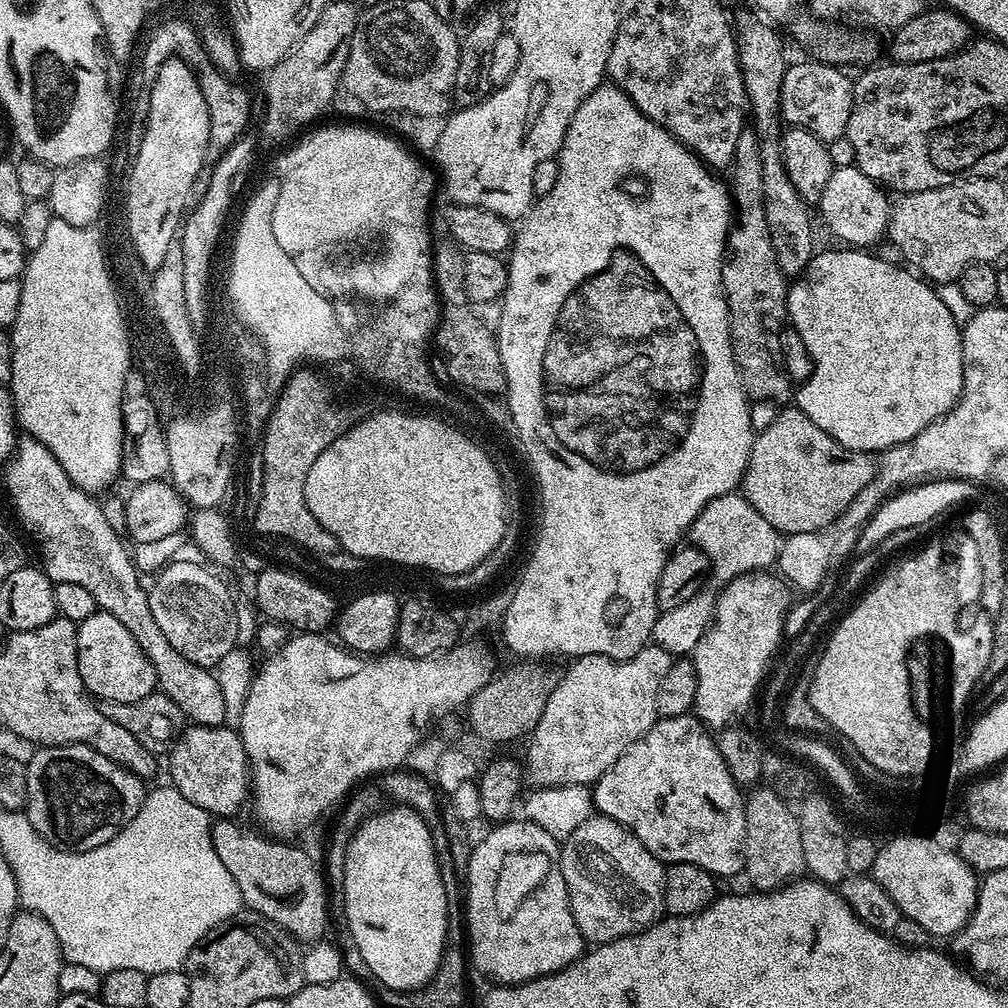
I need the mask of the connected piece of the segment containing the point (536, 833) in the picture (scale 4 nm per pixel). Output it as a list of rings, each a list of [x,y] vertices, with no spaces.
[[[509,818],[497,823],[481,840],[477,839],[472,845],[470,854],[470,866],[466,873],[466,895],[462,900],[462,907],[468,924],[468,940],[466,939],[466,952],[470,957],[470,964],[477,968],[484,976],[489,976],[492,982],[500,986],[511,986],[513,984],[525,984],[534,978],[542,978],[562,970],[566,966],[574,963],[579,956],[583,956],[586,951],[586,941],[584,935],[578,930],[578,922],[574,922],[574,914],[570,910],[568,901],[568,891],[566,890],[566,878],[562,874],[560,865],[560,844],[558,840],[542,830],[541,826],[525,818]]]

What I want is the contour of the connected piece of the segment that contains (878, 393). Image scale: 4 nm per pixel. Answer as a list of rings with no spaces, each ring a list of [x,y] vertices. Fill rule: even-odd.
[[[844,246],[839,250],[841,252],[817,251],[806,266],[806,270],[795,277],[788,286],[786,316],[790,321],[790,328],[800,335],[800,340],[804,343],[809,358],[812,359],[812,373],[808,376],[808,384],[802,385],[801,388],[799,385],[794,396],[794,404],[803,410],[806,418],[810,418],[810,422],[814,422],[814,426],[830,434],[830,438],[837,440],[843,448],[848,448],[852,452],[879,454],[885,448],[893,448],[914,438],[914,434],[926,430],[926,426],[945,416],[960,401],[964,389],[964,363],[960,337],[962,328],[954,318],[954,314],[946,310],[946,302],[942,302],[939,291],[915,271],[907,267],[899,268],[898,265],[891,264],[880,256],[871,256],[873,253],[868,250],[857,250],[851,246]]]

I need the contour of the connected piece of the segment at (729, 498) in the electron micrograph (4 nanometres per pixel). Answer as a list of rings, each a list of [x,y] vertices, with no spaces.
[[[729,494],[714,498],[698,514],[698,518],[692,523],[686,536],[691,547],[706,554],[708,563],[713,569],[732,568],[730,570],[732,576],[740,576],[744,572],[771,569],[773,567],[771,564],[777,563],[782,543],[781,533],[777,532],[774,526],[770,526],[770,522],[766,522],[766,518],[762,518],[762,514],[754,510],[754,506],[750,506],[750,502],[743,494]]]

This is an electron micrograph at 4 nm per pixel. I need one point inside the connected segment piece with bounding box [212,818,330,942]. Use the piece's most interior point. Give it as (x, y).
(281, 882)

